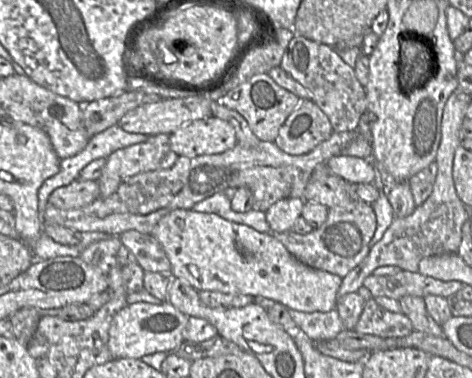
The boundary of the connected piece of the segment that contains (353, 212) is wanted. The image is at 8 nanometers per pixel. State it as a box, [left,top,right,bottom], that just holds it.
[272,200,376,278]

